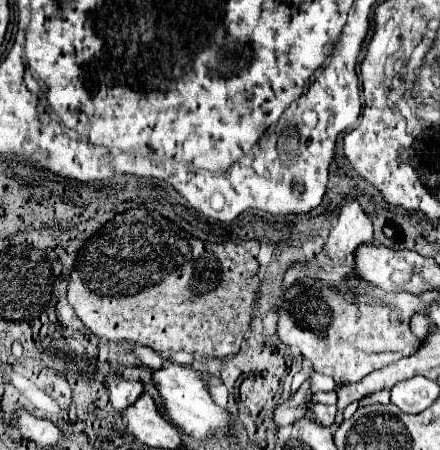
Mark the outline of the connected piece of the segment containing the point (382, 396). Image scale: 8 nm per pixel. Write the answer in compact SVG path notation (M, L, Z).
M389 390L375 392L363 400L359 400L359 406L369 406L369 404L387 404L389 402Z

